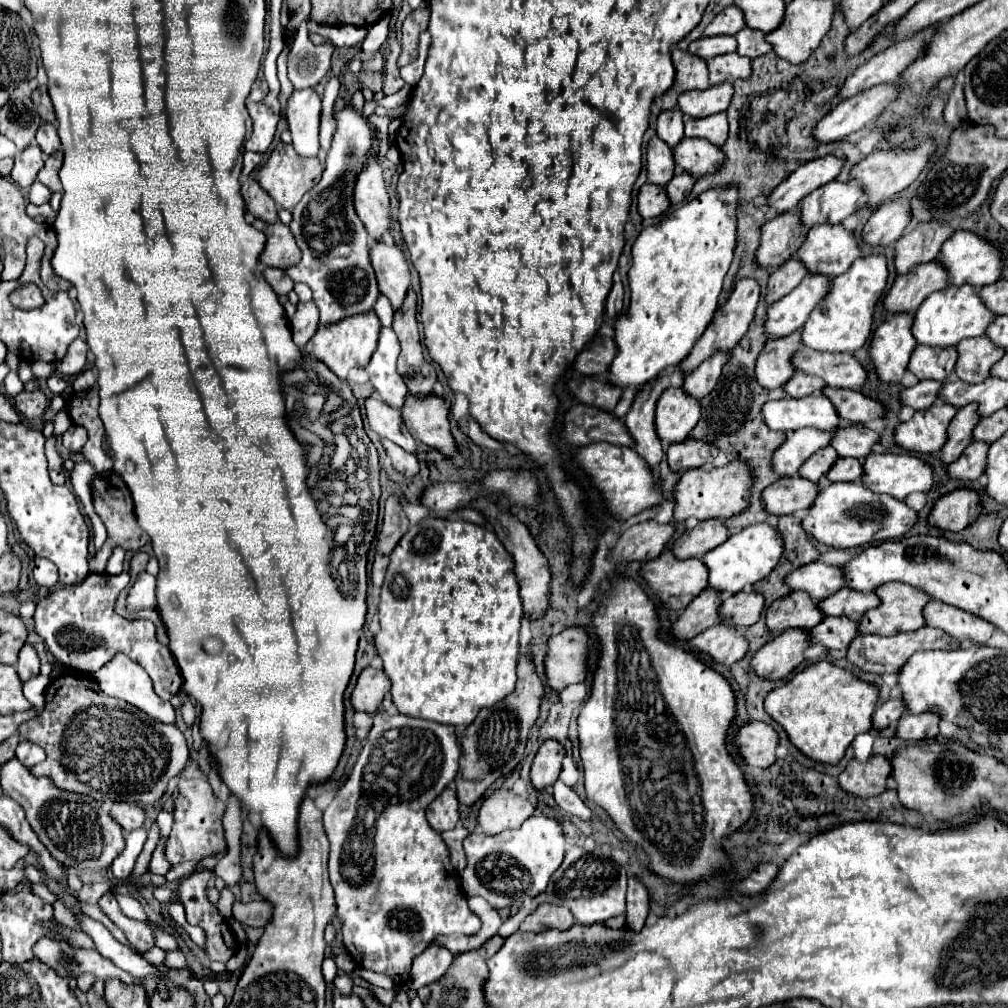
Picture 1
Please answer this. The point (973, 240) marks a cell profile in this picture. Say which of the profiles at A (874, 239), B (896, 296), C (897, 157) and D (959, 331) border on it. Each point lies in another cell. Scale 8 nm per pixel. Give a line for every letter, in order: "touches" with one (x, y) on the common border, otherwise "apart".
A: apart
B: touches (943, 270)
C: apart
D: touches (962, 285)

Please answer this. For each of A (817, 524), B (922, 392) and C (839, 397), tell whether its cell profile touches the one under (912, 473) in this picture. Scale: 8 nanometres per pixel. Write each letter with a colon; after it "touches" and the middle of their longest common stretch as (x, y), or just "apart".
A: touches (880, 493)
B: apart
C: apart

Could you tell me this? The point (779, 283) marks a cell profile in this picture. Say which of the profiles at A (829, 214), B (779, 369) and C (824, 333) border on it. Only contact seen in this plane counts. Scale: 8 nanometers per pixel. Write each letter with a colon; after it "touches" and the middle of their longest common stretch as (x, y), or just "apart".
A: apart
B: apart
C: apart

